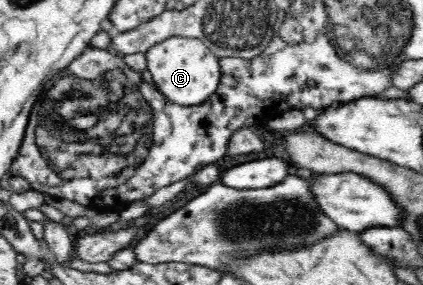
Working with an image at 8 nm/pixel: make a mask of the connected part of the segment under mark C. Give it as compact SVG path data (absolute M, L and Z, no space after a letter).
M171 36L148 49L148 70L154 76L156 88L168 101L182 106L196 106L206 102L218 90L222 69L220 59L197 38Z

